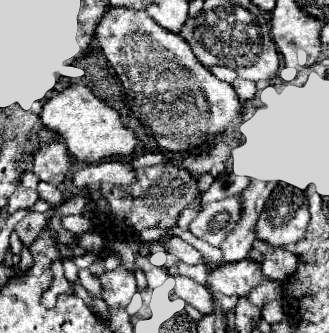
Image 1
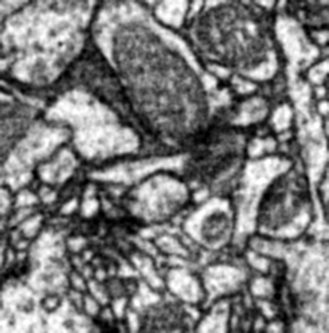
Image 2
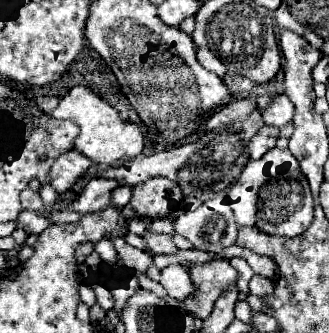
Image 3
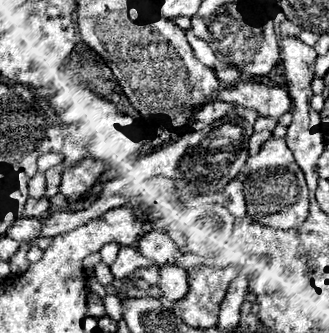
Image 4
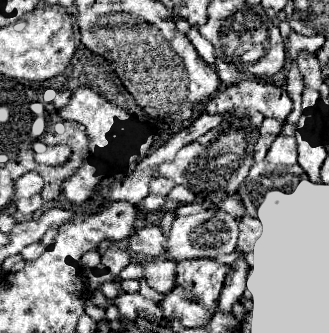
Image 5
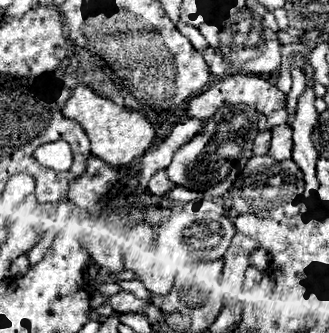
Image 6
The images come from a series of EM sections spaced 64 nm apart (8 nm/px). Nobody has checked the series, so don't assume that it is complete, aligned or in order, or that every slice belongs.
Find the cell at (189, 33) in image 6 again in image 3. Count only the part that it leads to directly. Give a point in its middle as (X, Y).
(208, 60)

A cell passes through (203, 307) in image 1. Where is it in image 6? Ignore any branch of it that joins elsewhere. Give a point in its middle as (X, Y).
(159, 279)

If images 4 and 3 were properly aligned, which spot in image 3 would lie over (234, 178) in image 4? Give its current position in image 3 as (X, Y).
(238, 182)

